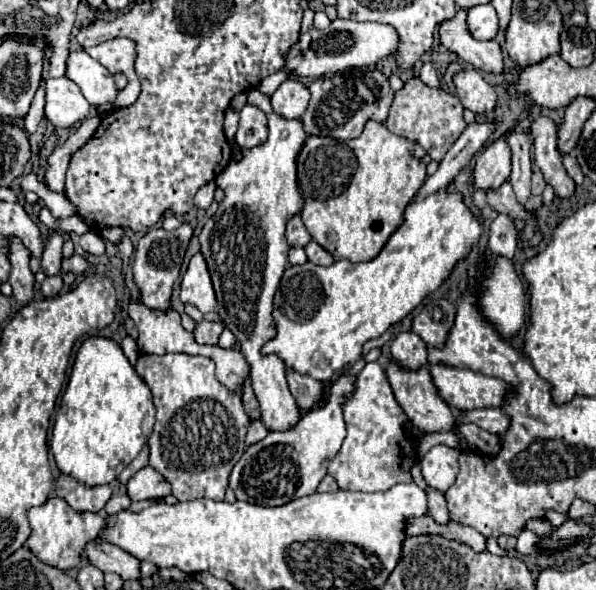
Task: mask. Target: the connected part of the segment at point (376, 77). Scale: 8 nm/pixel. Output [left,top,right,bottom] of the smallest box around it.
[302,70,394,140]

